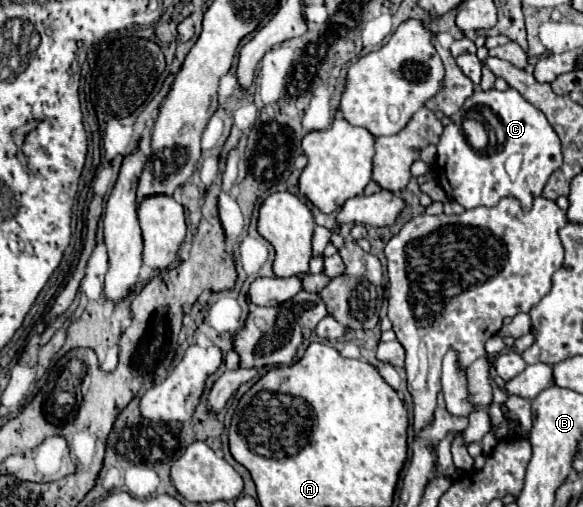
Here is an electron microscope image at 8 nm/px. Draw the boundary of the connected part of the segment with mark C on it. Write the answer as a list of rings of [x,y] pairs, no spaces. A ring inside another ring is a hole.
[[[476,90],[456,116],[452,116],[452,122],[444,126],[444,132],[438,142],[438,156],[436,156],[436,180],[444,188],[444,192],[462,204],[464,208],[476,208],[476,206],[496,206],[500,198],[514,196],[522,202],[524,210],[532,208],[532,200],[542,194],[542,188],[548,180],[548,176],[560,168],[562,164],[562,152],[560,152],[560,138],[548,124],[546,116],[534,108],[530,102],[526,102],[518,90]],[[476,120],[486,136],[488,142],[482,148],[474,148],[468,138],[464,136],[464,122]],[[512,154],[522,154],[522,166],[518,174],[512,178],[506,172],[506,160]]]

